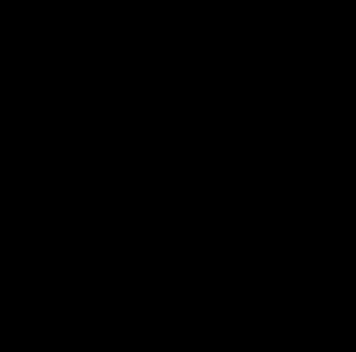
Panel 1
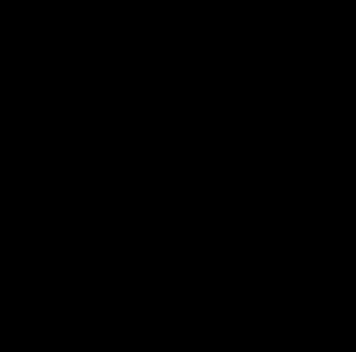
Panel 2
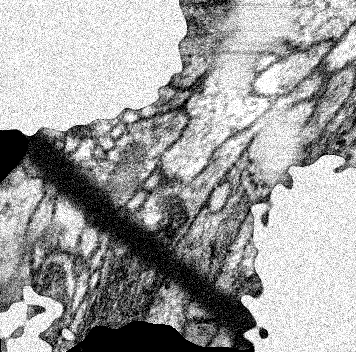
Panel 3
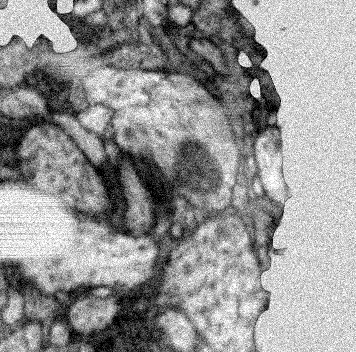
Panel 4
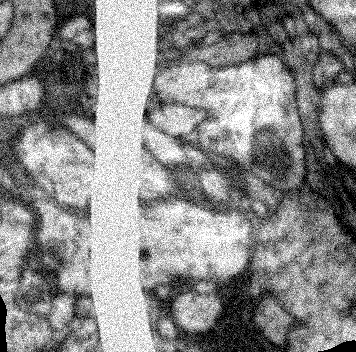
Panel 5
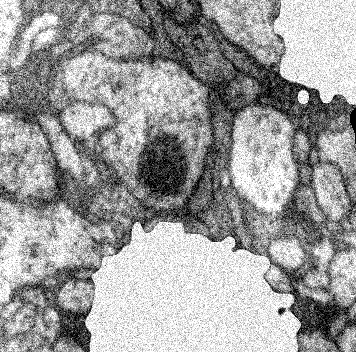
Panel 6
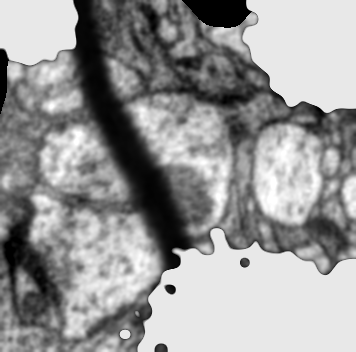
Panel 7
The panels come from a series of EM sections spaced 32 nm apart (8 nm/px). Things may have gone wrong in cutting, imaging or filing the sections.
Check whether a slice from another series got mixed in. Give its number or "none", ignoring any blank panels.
3

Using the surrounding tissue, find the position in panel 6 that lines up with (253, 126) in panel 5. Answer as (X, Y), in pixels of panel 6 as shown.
(147, 136)

